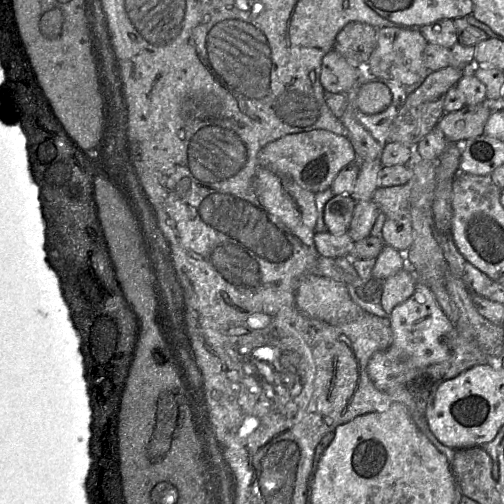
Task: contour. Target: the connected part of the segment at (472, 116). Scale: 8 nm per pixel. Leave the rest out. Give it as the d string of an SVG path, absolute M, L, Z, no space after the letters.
M486 101L477 105L466 105L460 110L444 113L436 127L443 132L448 142L463 144L484 134L486 122L493 110Z

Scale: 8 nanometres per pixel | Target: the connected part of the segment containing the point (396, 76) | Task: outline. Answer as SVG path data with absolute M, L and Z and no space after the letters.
M380 28L377 32L375 49L370 55L365 71L369 76L394 81L404 87L420 85L429 73L423 59L423 53L427 45L426 38L417 28Z

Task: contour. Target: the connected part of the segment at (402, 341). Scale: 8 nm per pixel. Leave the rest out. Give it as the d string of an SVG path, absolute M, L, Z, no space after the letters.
M417 282L410 298L393 309L390 322L393 333L392 345L406 352L418 368L426 368L447 359L450 355L450 338L455 339L458 332L432 290L421 282Z

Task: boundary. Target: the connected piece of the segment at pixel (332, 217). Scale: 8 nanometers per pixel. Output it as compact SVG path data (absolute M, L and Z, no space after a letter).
M334 195L324 210L324 222L328 232L335 235L348 232L356 204L352 195Z

